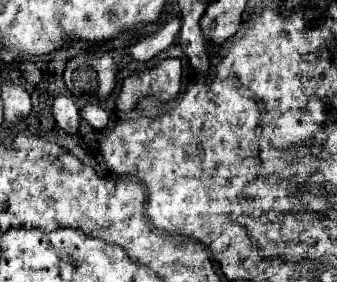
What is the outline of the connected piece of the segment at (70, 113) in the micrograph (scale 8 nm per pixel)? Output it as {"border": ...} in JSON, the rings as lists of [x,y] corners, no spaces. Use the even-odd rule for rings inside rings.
{"border":[[[65,95],[55,97],[53,117],[55,117],[57,125],[65,133],[69,133],[69,135],[77,133],[77,127],[79,127],[79,107],[75,105],[75,101],[71,97],[65,97]]]}

